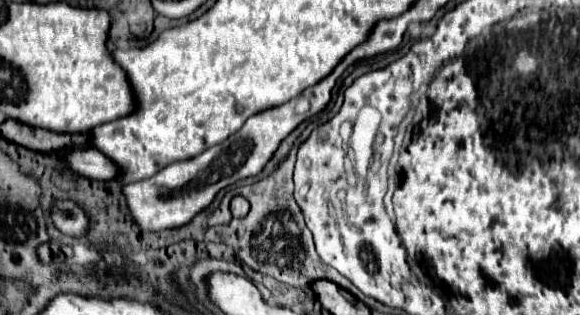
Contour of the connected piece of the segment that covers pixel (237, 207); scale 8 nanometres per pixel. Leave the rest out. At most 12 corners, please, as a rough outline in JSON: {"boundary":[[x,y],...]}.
{"boundary":[[236,195],[230,203],[234,217],[246,217],[250,203]]}

